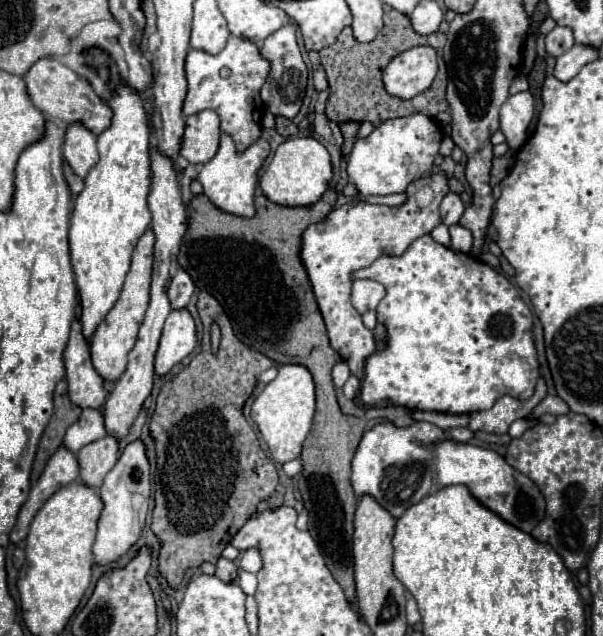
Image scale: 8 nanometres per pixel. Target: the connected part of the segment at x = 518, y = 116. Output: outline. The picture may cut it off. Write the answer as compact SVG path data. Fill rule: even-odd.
M528 91L510 95L508 101L500 107L500 131L504 133L510 149L522 145L532 117L534 117L534 97Z

